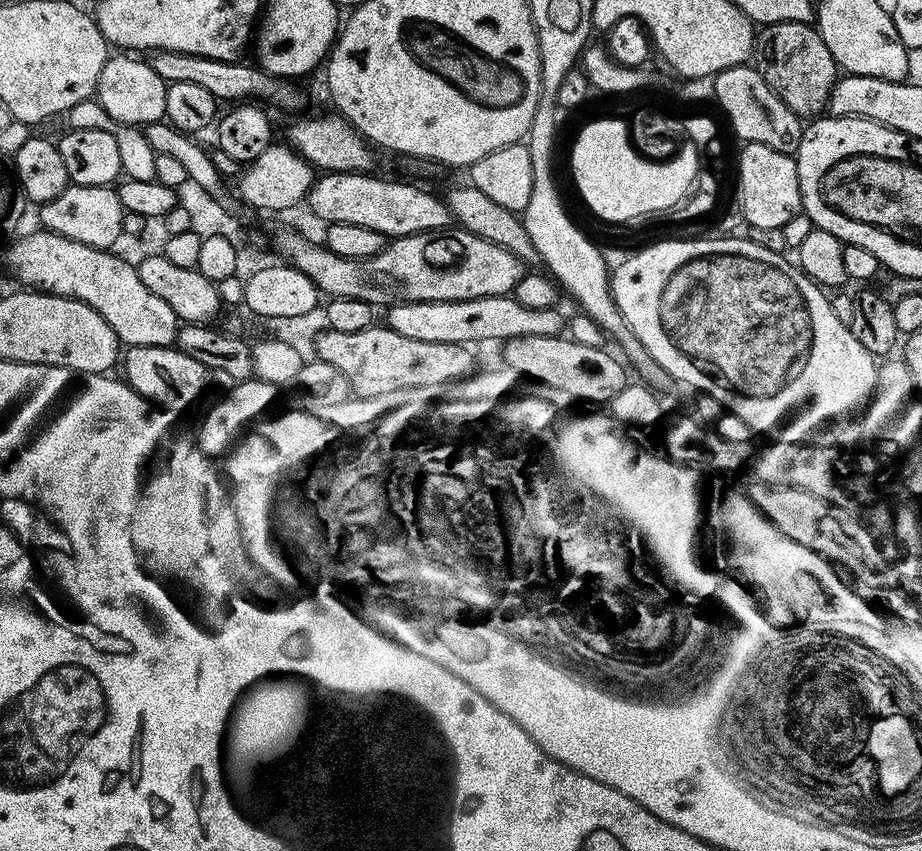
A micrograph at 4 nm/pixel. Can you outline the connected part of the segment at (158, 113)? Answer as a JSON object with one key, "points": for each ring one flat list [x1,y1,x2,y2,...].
{"points":[[112,54,102,66,102,74,98,74,94,100,100,103,101,110,110,119,120,124,159,124,164,120,167,89,168,84,154,74,147,59,132,54]]}

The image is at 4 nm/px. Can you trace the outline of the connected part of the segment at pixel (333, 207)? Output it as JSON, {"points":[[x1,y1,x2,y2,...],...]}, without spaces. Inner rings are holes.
{"points":[[326,172,313,179,306,197,306,208,309,208,325,225,345,224,346,226,366,226,378,230,385,238,413,236,419,232,438,232,449,227,450,213,447,203,440,200,416,184,403,184,400,180,379,180,376,174,362,172]]}

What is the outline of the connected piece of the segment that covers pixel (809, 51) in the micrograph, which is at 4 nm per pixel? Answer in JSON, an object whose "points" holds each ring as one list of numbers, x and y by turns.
{"points":[[778,22,763,25,754,36,754,56,760,59,755,61,754,67,795,116,816,118,827,109,838,69,826,42,822,42,819,31,812,24]]}

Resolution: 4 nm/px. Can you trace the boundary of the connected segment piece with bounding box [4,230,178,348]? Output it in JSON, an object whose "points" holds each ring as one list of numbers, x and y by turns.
{"points":[[39,231,29,236,21,235,7,245,9,248,4,256,4,264,9,274,20,283,17,285,86,302,98,310,106,322,110,322,110,330,114,330,121,345,163,348,175,345,178,321,174,310,170,310,170,306,166,306,158,294,146,290,142,278,138,278,133,261,115,256,115,251,91,248,82,242,59,236,56,232]]}

